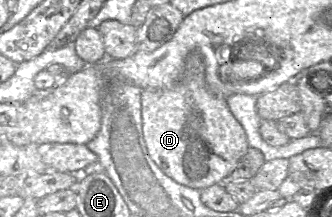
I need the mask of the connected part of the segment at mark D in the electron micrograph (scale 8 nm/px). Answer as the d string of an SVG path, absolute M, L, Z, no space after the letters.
M193 52L187 57L182 77L173 87L149 88L142 91L141 113L144 141L150 157L167 176L175 180L177 183L187 187L203 190L214 184L223 184L227 179L229 179L230 174L236 167L237 163L245 155L249 148L244 129L229 110L227 100L223 97L213 94L208 89L205 81L205 66L203 58L198 52Z

